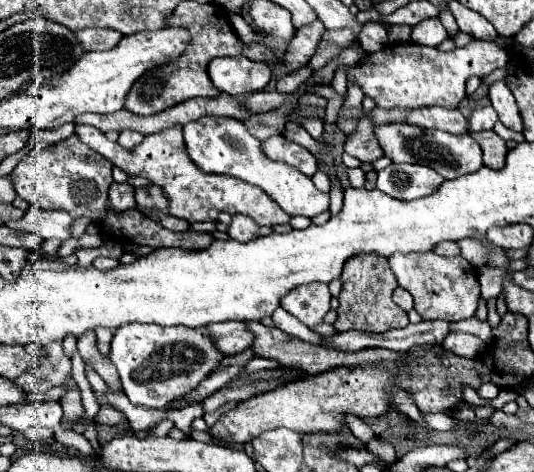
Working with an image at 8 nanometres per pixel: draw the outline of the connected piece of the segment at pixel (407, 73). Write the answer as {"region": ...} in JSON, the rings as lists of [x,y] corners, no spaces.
{"region":[[[474,40],[468,46],[456,48],[454,52],[442,52],[438,48],[420,44],[394,44],[380,52],[368,54],[358,64],[346,68],[348,82],[362,88],[364,96],[372,98],[378,108],[422,108],[422,106],[446,106],[456,108],[464,98],[464,84],[470,76],[484,78],[492,70],[508,64],[506,50],[494,42]]]}

